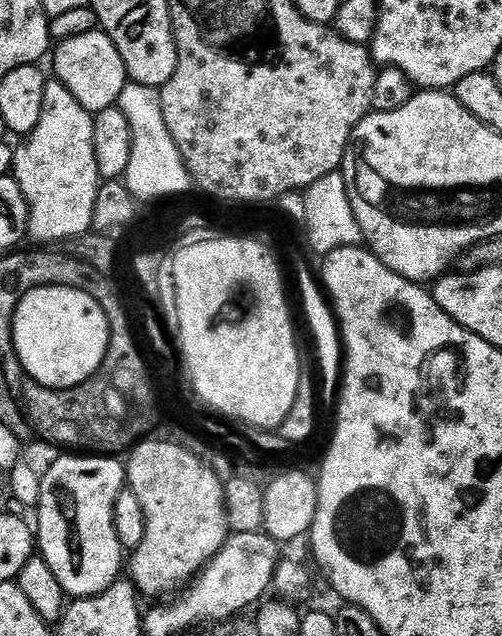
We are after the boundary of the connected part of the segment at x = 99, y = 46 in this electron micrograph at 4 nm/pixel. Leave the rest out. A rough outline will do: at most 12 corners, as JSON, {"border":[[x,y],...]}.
{"border":[[99,29],[56,43],[51,59],[78,105],[117,106],[130,82]]}

